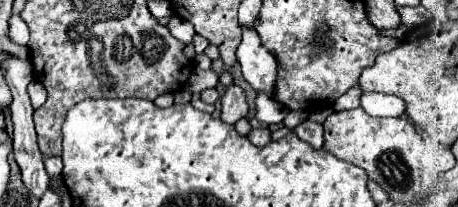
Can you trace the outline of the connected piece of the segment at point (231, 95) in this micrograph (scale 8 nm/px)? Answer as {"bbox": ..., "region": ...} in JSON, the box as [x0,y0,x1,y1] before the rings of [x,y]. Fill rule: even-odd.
{"bbox":[221,84,249,124],"region":[[[231,84],[225,92],[225,96],[221,98],[221,120],[227,124],[235,124],[237,120],[245,118],[249,112],[249,104],[245,98],[243,88],[239,88],[237,84]]]}

